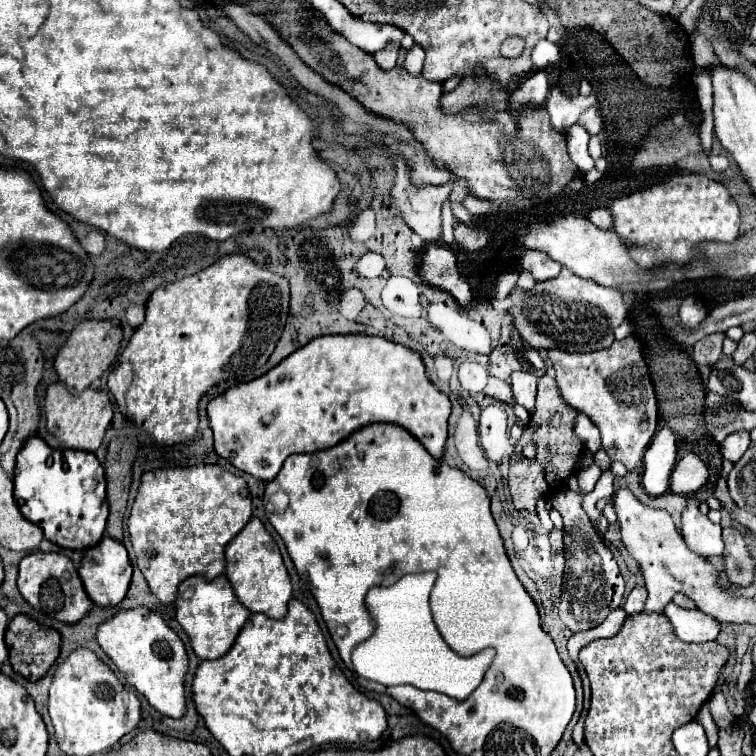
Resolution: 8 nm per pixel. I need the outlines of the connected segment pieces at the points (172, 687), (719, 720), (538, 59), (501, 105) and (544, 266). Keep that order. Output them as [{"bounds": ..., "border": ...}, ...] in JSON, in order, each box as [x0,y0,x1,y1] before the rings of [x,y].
[{"bounds":[96,606,188,718],"border":[[[144,606],[120,610],[98,626],[96,640],[126,682],[148,698],[150,706],[170,718],[180,718],[186,712],[184,676],[188,672],[188,656],[178,634],[156,612]]]},{"bounds":[708,692,734,728],"border":[[[722,692],[712,694],[708,704],[710,704],[710,714],[712,714],[718,728],[730,728],[734,724],[734,714],[728,710],[726,698],[724,698]]]},{"bounds":[532,40,562,66],"border":[[[540,40],[532,52],[532,62],[534,66],[550,66],[550,64],[560,64],[562,62],[562,52],[560,46],[548,42],[548,40]]]},{"bounds":[440,76,508,114],"border":[[[468,76],[464,78],[452,92],[440,98],[442,112],[456,114],[470,106],[476,108],[494,108],[494,110],[508,110],[508,92],[494,84],[484,76]]]},{"bounds":[522,250,562,282],"border":[[[526,250],[524,258],[522,258],[522,270],[530,272],[536,282],[556,278],[560,268],[562,266],[556,260],[552,260],[550,256],[546,256],[544,252],[538,252],[538,250]]]}]

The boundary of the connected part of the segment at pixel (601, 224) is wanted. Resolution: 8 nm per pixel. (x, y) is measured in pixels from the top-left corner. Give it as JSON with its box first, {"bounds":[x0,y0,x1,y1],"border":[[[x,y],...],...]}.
{"bounds":[588,208,612,230],"border":[[[596,208],[596,210],[592,210],[588,218],[590,218],[590,222],[596,224],[598,228],[608,230],[608,228],[612,226],[612,216],[610,216],[610,212],[606,212],[604,208]]]}

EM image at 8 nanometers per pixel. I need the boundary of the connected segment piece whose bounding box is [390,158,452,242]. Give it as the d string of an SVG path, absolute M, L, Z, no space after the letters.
M402 158L392 160L392 166L396 170L392 188L390 188L390 198L392 204L402 212L404 222L424 240L424 242L436 242L442 236L442 202L448 198L450 190L452 190L452 180L448 184L440 184L440 186L428 186L428 188L416 188L410 184L410 174L408 174L408 166Z

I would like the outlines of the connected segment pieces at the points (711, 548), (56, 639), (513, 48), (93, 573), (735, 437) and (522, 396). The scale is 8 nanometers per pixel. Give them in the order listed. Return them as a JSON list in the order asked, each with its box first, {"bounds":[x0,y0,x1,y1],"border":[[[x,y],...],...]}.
[{"bounds":[682,500,724,558],"border":[[[686,500],[682,508],[682,536],[688,548],[704,558],[722,554],[724,542],[720,536],[720,526],[712,524],[706,514],[698,510],[696,500]]]},{"bounds":[6,616,60,680],"border":[[[14,616],[6,628],[12,668],[28,680],[42,678],[60,652],[60,634],[30,616]]]},{"bounds":[502,38,524,58],"border":[[[508,38],[504,44],[502,44],[502,54],[506,56],[506,58],[516,58],[520,52],[524,50],[524,40],[520,40],[520,38]]]},{"bounds":[78,536,132,606],"border":[[[104,536],[100,540],[100,544],[84,550],[78,574],[80,574],[80,578],[84,582],[84,588],[86,588],[86,592],[92,598],[94,604],[116,606],[126,596],[128,586],[130,586],[130,578],[132,578],[132,566],[130,566],[128,552],[126,552],[124,544],[112,540],[110,536]]]},{"bounds":[722,432,750,462],"border":[[[732,432],[724,442],[722,442],[722,456],[728,458],[730,462],[736,462],[742,458],[742,454],[750,446],[750,432]]]},{"bounds":[512,372,536,412],"border":[[[514,372],[512,374],[512,392],[514,392],[514,400],[518,404],[522,404],[528,412],[532,412],[534,408],[534,400],[536,400],[536,376],[532,372]]]}]

